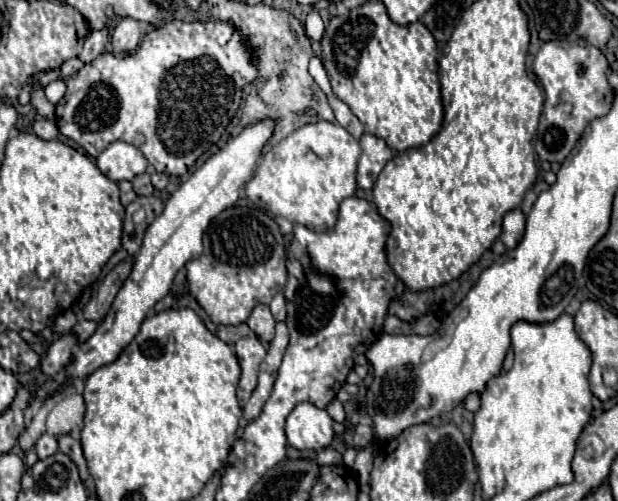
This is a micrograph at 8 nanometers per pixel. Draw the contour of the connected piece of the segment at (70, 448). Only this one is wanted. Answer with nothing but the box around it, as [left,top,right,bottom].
[57,435,89,481]

